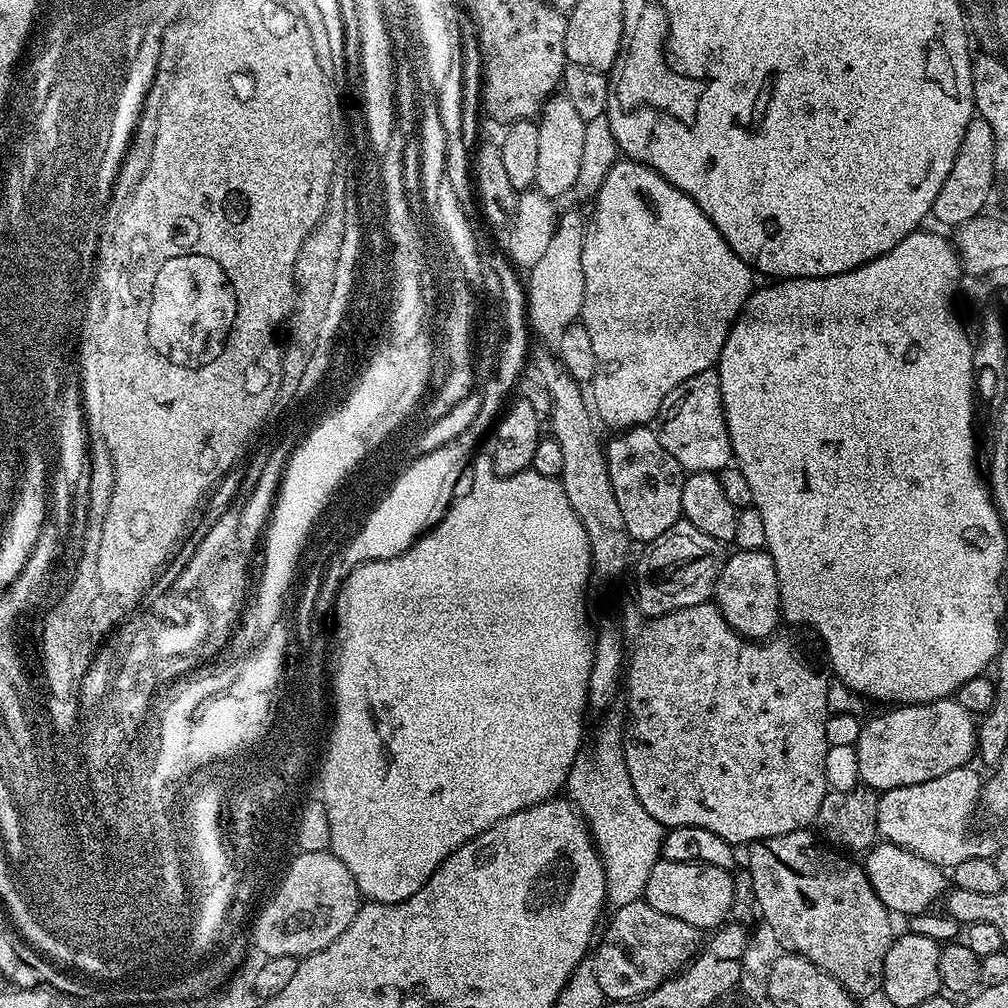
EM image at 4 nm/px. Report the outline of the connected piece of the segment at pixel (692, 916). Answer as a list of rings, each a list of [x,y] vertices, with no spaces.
[[[661,858],[646,881],[643,899],[650,906],[654,906],[654,910],[662,910],[662,914],[678,918],[678,922],[690,922],[690,926],[701,930],[716,930],[732,915],[734,902],[732,872],[718,866],[694,862],[670,862]]]

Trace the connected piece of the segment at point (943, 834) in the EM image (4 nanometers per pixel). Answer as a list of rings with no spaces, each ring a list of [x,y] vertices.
[[[963,766],[918,785],[898,786],[881,791],[877,802],[877,833],[887,843],[934,862],[939,868],[951,870],[966,858],[995,857],[998,840],[988,832],[972,832],[972,811],[980,801],[982,776]]]

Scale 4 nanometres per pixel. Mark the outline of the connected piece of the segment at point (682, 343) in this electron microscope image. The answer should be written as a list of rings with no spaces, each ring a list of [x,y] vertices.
[[[617,159],[610,174],[606,174],[606,182],[602,182],[602,186],[596,191],[594,203],[596,203],[596,209],[593,210],[592,216],[590,212],[582,246],[584,305],[580,311],[580,320],[586,334],[590,334],[590,346],[596,363],[596,369],[590,381],[590,387],[592,387],[592,392],[590,388],[590,404],[599,423],[601,425],[609,424],[610,427],[616,428],[612,430],[648,426],[659,417],[662,402],[666,398],[666,394],[670,394],[670,390],[674,390],[682,382],[686,382],[686,378],[694,378],[694,374],[698,374],[702,370],[717,367],[728,332],[732,329],[732,324],[740,315],[740,311],[743,310],[744,303],[754,291],[754,283],[752,284],[754,272],[745,260],[738,258],[738,254],[734,254],[734,250],[726,242],[726,238],[722,238],[722,234],[716,229],[714,222],[710,222],[710,218],[706,218],[706,214],[702,214],[702,210],[698,206],[698,202],[694,202],[694,198],[682,194],[682,190],[678,190],[670,182],[666,182],[666,178],[662,178],[662,174],[658,174],[650,166],[640,164],[637,160]]]

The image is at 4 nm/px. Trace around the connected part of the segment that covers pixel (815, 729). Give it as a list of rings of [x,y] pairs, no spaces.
[[[715,603],[699,604],[698,606],[686,606],[682,610],[674,610],[670,614],[653,616],[647,621],[648,624],[636,636],[636,645],[631,645],[630,659],[626,664],[626,692],[628,688],[628,712],[626,711],[626,723],[624,726],[624,757],[626,758],[626,770],[630,770],[630,782],[634,782],[634,794],[638,794],[638,802],[646,808],[650,817],[656,818],[658,822],[664,825],[665,829],[677,828],[678,826],[702,826],[702,830],[711,830],[713,834],[718,834],[718,838],[726,838],[726,842],[733,846],[747,846],[753,844],[755,840],[765,840],[774,838],[782,834],[790,834],[807,829],[816,819],[819,812],[819,806],[822,800],[826,798],[830,791],[828,785],[828,745],[826,728],[830,713],[827,706],[827,690],[829,681],[823,680],[798,653],[792,649],[792,644],[788,640],[776,640],[777,638],[768,638],[763,642],[757,642],[747,639],[740,635],[728,625],[726,618],[721,614]]]

